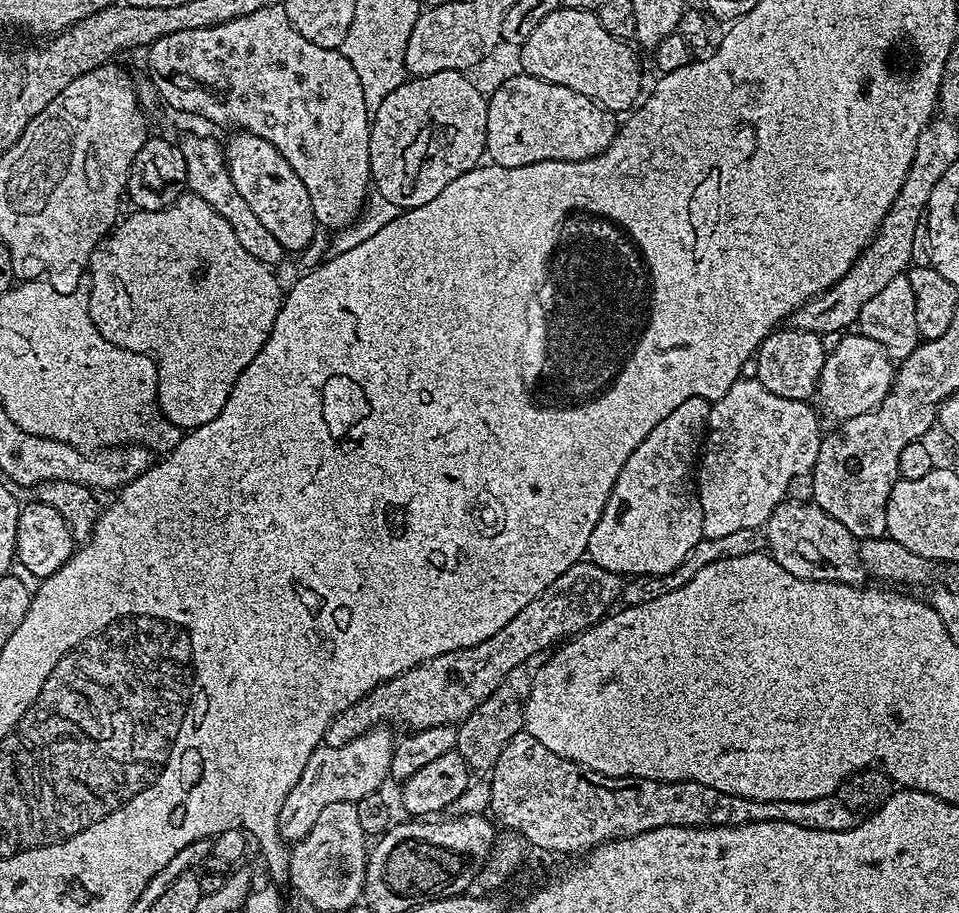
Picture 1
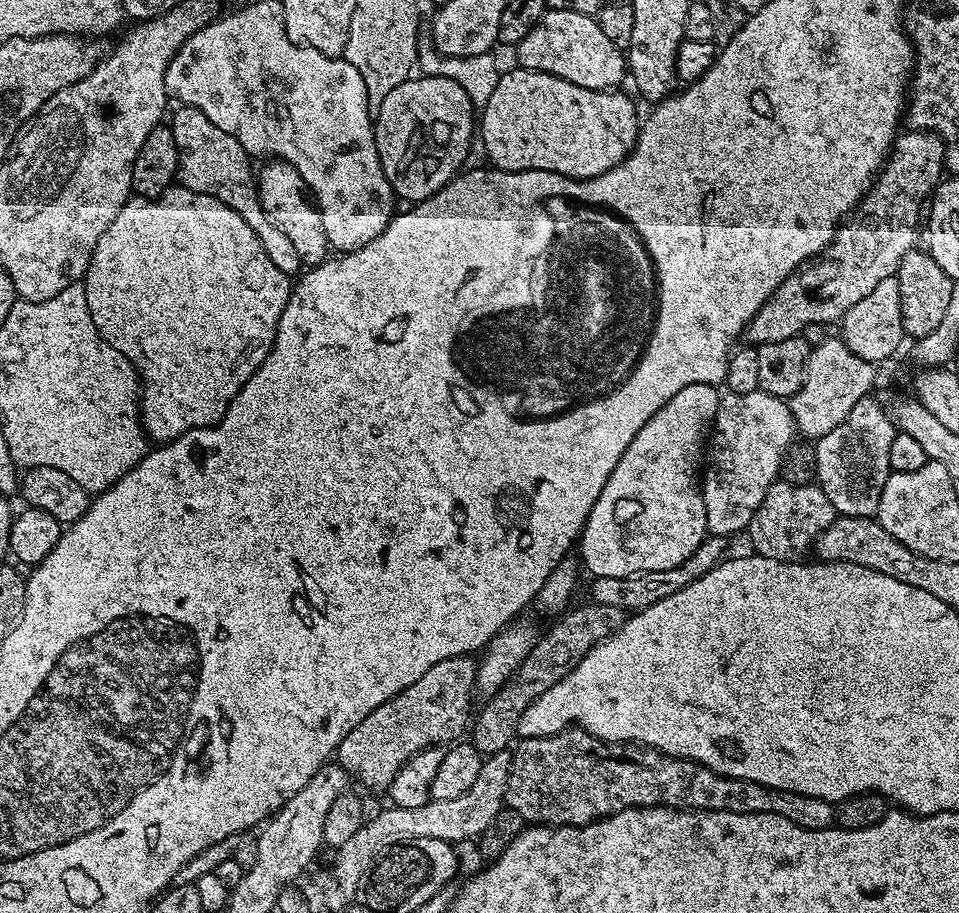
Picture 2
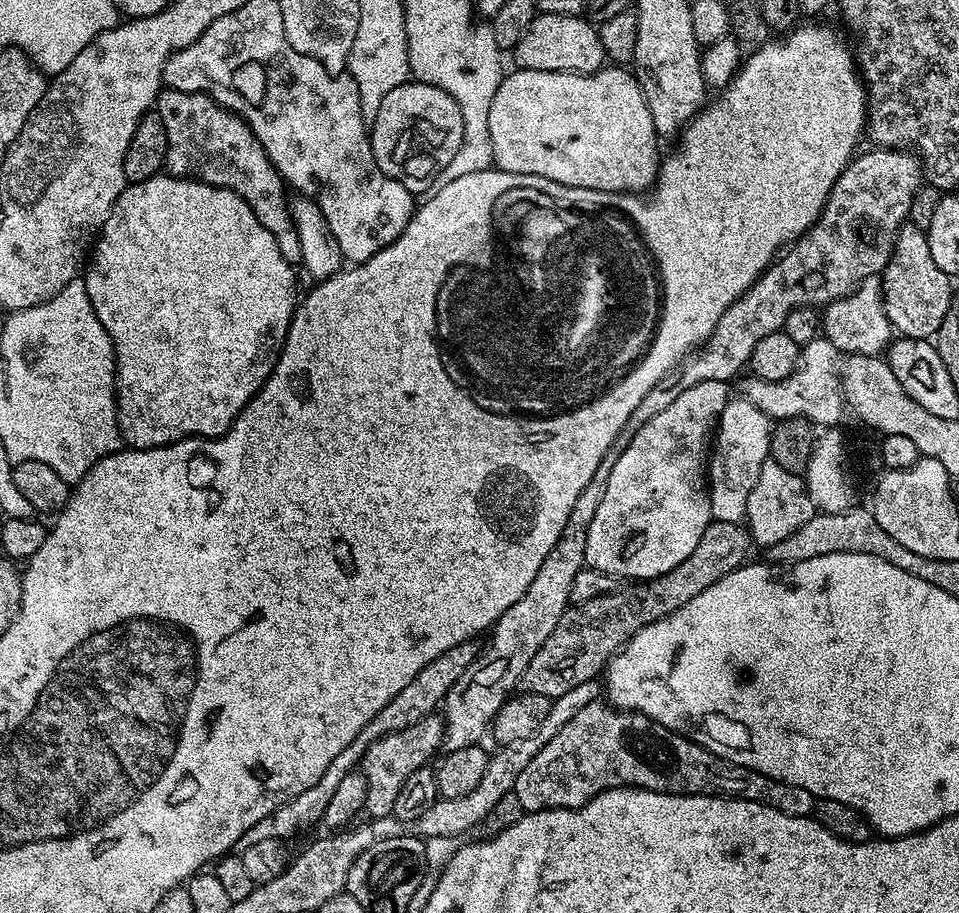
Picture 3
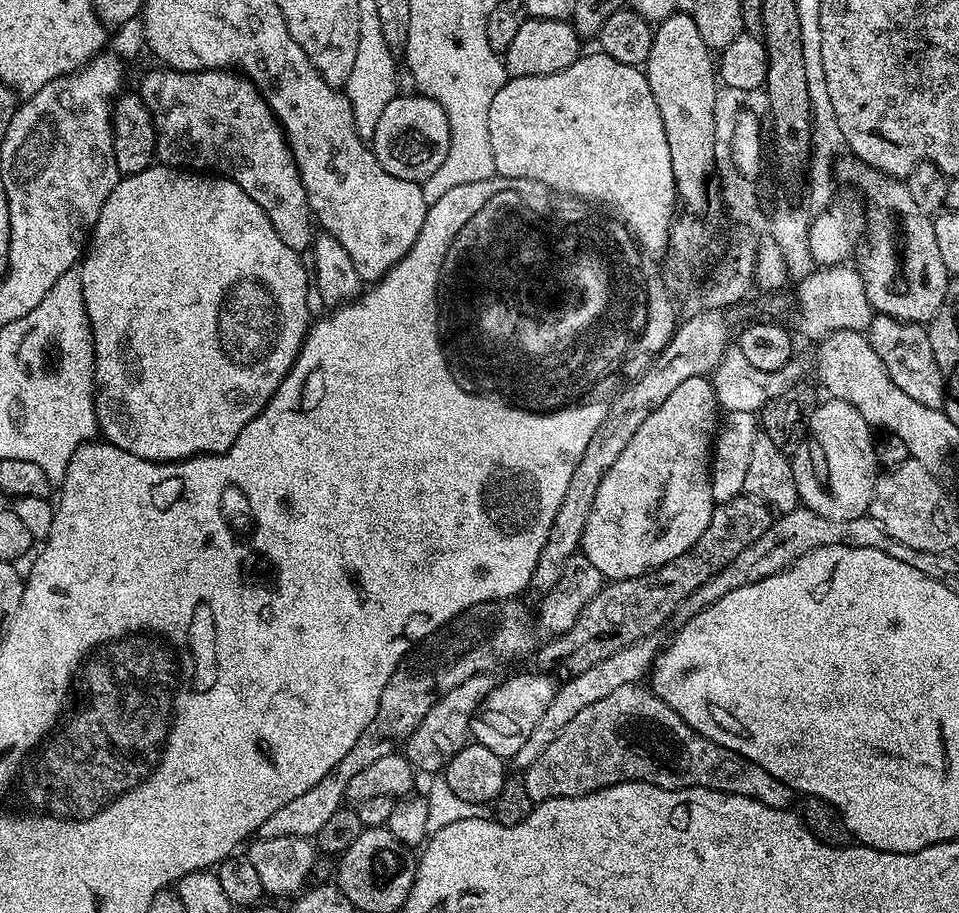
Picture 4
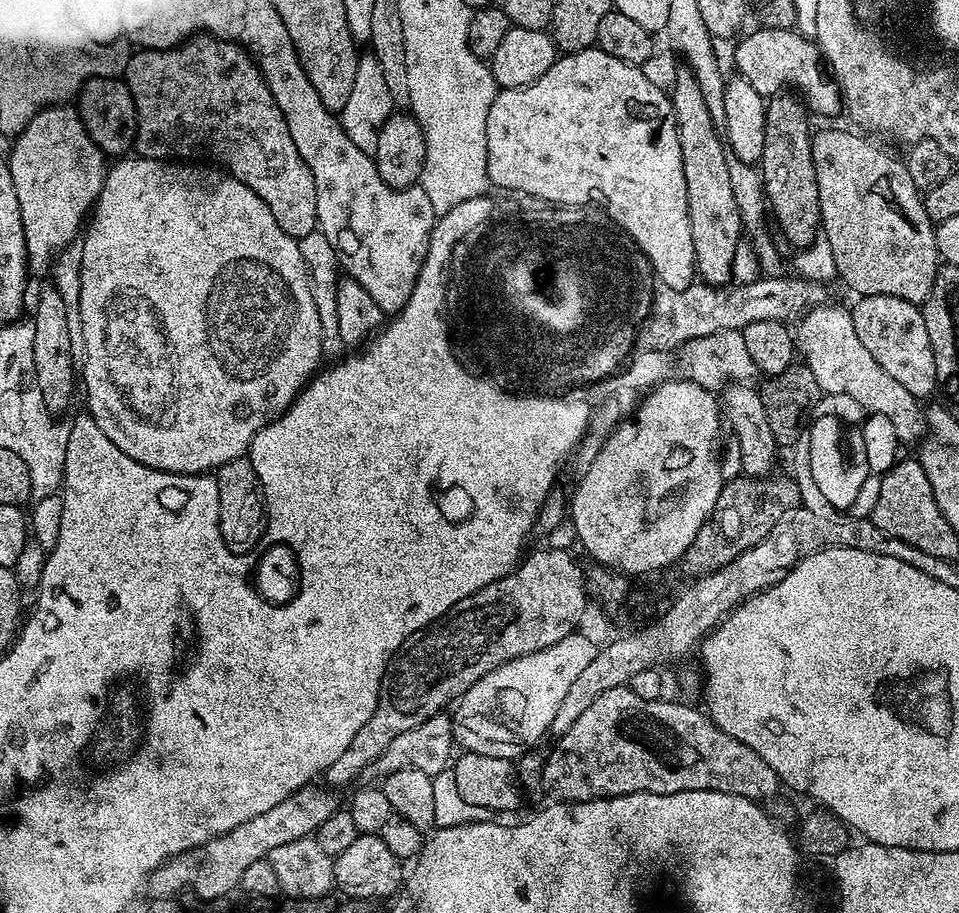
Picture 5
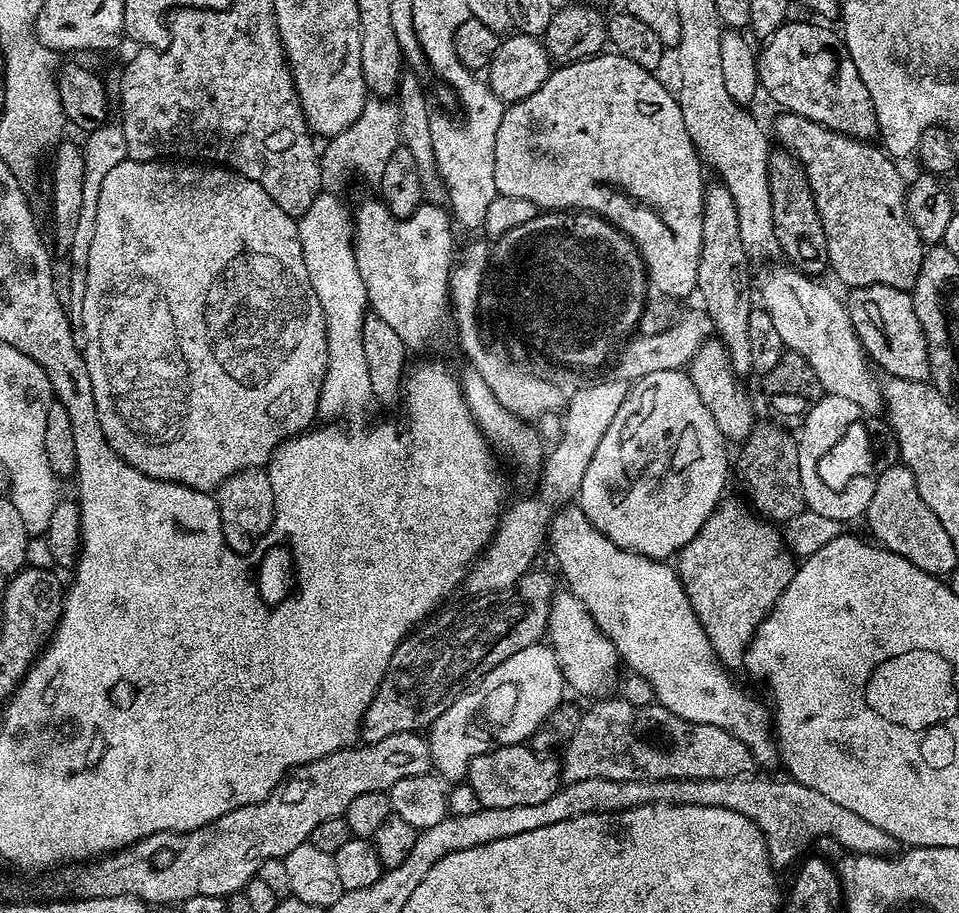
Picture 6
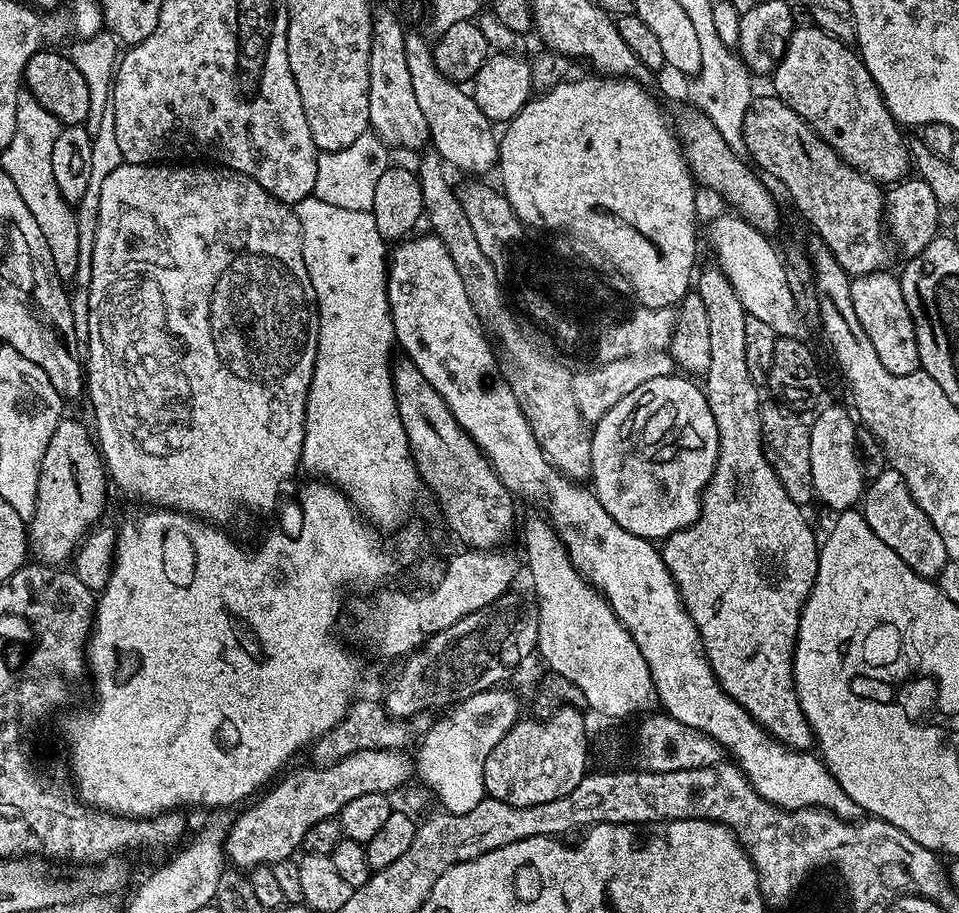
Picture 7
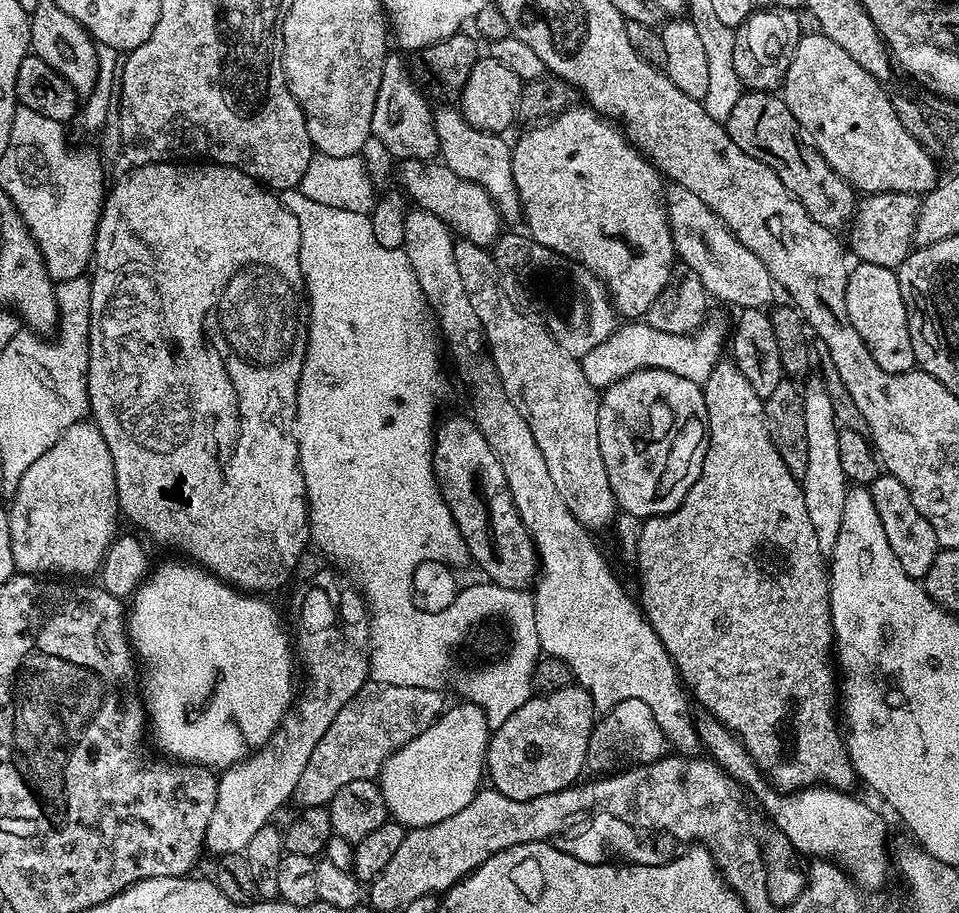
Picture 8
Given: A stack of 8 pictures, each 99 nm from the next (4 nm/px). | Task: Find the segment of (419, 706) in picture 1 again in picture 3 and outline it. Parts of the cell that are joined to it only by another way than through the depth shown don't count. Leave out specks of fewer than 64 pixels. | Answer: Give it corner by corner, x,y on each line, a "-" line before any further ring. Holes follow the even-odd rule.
439,715
423,716
418,722
406,726
401,732
391,732
378,738
366,750
362,761
362,771
366,778
366,798
363,811
369,817
391,816
394,810
394,798
402,790
402,782
414,774
414,770
425,767
428,759
441,751
444,743
444,722

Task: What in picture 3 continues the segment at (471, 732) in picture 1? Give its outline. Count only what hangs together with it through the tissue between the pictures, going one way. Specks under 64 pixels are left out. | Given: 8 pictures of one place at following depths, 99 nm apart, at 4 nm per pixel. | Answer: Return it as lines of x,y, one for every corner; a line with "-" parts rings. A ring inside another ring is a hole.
713,520
698,546
694,546
694,554
690,554
686,562
678,562
674,570
654,580
632,582
604,596
573,603
562,614
558,626
554,626
554,634
542,642
542,650
530,658
530,666
526,666
519,687
529,696
547,696
553,701
566,694
566,690
582,686
582,682
596,680
599,672
601,675
605,671
608,661
638,634
638,630
650,626
650,622
658,622
658,618
674,614
678,606
686,606
686,602
702,594
706,586
714,586
718,578
739,568
749,559
748,547
753,544
743,523

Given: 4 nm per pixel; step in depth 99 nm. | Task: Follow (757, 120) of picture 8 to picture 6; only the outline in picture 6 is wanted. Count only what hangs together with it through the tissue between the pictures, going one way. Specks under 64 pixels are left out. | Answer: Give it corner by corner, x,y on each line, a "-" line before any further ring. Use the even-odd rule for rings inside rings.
781,111
780,117
770,127
771,135
783,151
788,152
804,168
808,176
809,188
817,206
818,218
825,231
828,247
828,262
831,271
851,290
862,286
894,286
908,292
916,284
918,270
924,261
926,245
921,240
918,230
908,217
904,205
906,180
900,177
897,161
893,160
883,147
870,142
852,140
841,132
830,130
810,118
802,118
793,112

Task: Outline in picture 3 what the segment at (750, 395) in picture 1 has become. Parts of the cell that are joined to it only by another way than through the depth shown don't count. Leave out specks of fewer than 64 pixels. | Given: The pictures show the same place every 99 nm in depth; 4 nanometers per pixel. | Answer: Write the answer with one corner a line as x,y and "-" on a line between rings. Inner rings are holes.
729,399
716,424
706,473
713,520
738,524
745,519
746,498
750,498
750,490
754,490
754,482
758,482
758,470
770,459
773,427
773,421
748,399

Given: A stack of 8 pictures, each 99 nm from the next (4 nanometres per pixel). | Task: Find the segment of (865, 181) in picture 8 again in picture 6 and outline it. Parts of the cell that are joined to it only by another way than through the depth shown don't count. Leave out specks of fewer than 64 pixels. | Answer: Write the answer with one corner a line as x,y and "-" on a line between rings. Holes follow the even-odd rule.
785,22
776,33
767,37
764,49
759,49
757,59
757,73
760,76
759,87
785,112
793,112
802,118
810,118
822,126
852,140
868,142
877,135
876,115
874,106
870,102
870,90
866,90
866,82
858,78
858,66
849,58
847,51
838,46
838,36
831,32
823,23
820,24
792,24

